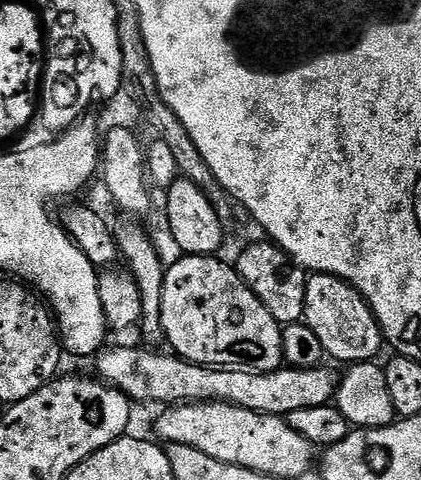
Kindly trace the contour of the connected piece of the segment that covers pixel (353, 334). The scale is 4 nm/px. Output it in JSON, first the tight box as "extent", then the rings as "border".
{"extent":[304,273,384,363],"border":[[[310,273],[306,278],[306,315],[304,324],[312,331],[316,331],[316,339],[320,339],[320,347],[324,347],[326,357],[335,357],[338,361],[345,363],[361,363],[374,361],[377,353],[384,349],[384,338],[382,329],[375,319],[370,304],[360,296],[350,284],[341,281],[339,277],[333,277],[327,273]]]}

